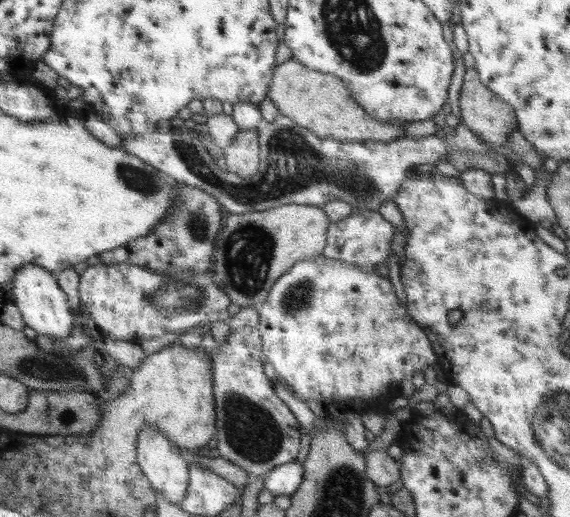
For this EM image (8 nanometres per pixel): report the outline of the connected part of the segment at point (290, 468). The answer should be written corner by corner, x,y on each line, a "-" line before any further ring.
299,461
279,465
264,476
264,488
273,496
291,496
303,481
304,469

